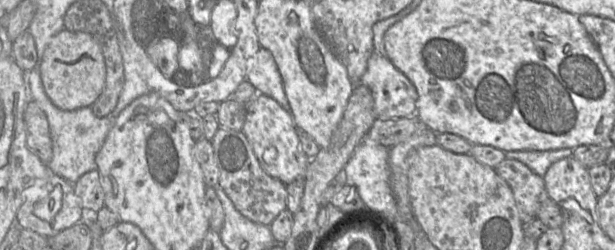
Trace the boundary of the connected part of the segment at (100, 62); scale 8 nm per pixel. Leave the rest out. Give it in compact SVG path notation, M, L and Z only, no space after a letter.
M64 28L47 45L40 64L40 76L46 95L57 108L91 107L105 87L106 67L102 49L90 34Z

